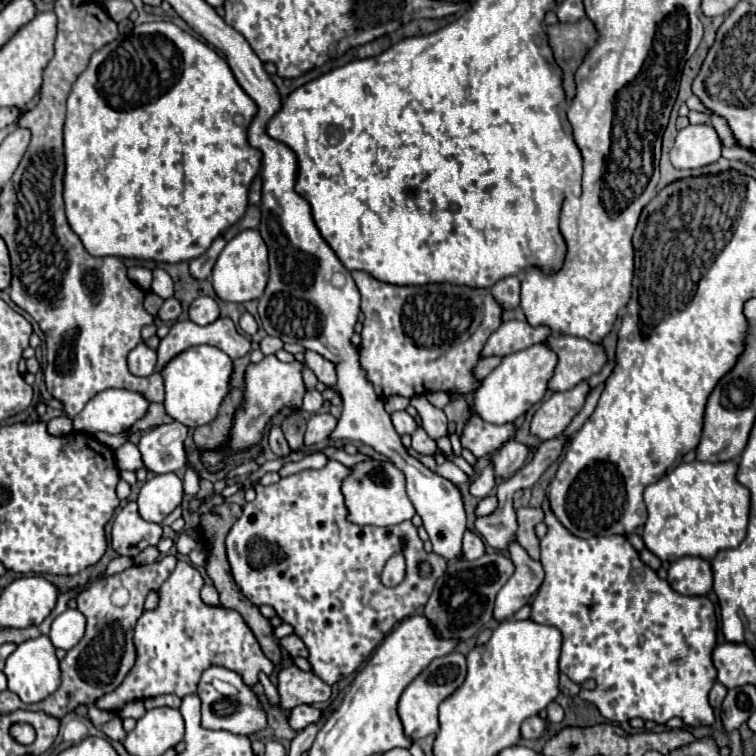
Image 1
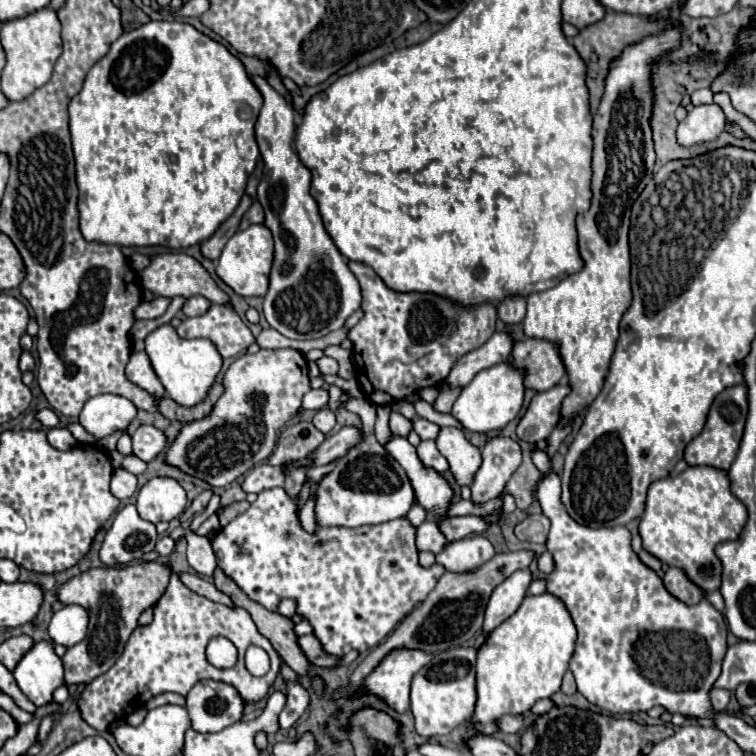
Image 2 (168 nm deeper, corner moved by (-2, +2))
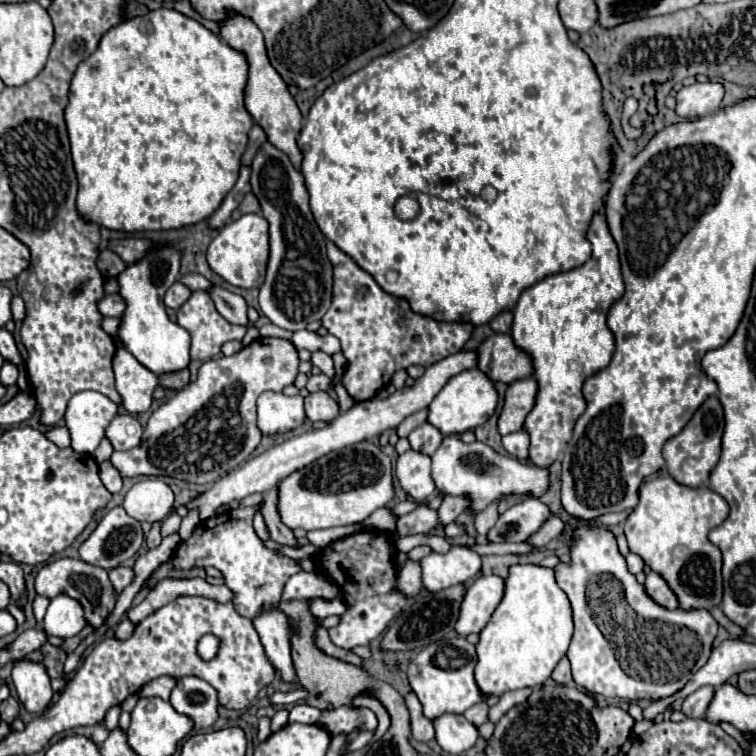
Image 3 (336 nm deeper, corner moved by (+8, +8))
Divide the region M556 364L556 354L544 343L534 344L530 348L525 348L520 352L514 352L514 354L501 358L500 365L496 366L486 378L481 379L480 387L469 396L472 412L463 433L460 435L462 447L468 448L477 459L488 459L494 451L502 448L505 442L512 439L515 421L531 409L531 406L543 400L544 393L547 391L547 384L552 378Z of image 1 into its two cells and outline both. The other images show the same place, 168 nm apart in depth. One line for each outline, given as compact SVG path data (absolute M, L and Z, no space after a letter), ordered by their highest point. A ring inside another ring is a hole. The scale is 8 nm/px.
M544 343L534 344L530 348L504 356L500 365L486 378L481 379L477 391L470 394L472 412L488 424L514 424L531 406L543 400L556 364L556 354Z
M471 412L469 421L460 435L460 443L477 459L488 459L494 451L502 448L505 442L512 439L514 430L513 423L488 424Z

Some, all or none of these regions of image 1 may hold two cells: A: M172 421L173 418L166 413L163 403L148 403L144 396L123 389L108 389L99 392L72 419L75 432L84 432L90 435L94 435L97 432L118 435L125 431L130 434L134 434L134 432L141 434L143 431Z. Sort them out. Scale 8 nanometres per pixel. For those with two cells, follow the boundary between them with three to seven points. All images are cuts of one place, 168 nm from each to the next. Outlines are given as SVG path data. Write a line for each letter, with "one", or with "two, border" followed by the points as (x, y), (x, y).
A: two, border (149, 403), (145, 412), (128, 430)

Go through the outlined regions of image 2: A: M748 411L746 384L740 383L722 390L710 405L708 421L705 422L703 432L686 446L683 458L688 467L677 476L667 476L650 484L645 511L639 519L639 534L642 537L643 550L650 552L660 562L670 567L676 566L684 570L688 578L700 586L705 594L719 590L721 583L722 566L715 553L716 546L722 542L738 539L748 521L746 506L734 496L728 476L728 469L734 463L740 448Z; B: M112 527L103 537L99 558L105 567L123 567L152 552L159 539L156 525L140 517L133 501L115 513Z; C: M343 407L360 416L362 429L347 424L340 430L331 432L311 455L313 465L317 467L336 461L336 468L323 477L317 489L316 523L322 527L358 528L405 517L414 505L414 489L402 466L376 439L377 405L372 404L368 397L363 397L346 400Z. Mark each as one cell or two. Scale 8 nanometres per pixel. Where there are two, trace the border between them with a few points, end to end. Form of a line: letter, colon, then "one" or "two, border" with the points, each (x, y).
A: two, border (688, 465), (713, 465), (727, 471)
B: one
C: two, border (361, 430), (360, 439), (336, 461)

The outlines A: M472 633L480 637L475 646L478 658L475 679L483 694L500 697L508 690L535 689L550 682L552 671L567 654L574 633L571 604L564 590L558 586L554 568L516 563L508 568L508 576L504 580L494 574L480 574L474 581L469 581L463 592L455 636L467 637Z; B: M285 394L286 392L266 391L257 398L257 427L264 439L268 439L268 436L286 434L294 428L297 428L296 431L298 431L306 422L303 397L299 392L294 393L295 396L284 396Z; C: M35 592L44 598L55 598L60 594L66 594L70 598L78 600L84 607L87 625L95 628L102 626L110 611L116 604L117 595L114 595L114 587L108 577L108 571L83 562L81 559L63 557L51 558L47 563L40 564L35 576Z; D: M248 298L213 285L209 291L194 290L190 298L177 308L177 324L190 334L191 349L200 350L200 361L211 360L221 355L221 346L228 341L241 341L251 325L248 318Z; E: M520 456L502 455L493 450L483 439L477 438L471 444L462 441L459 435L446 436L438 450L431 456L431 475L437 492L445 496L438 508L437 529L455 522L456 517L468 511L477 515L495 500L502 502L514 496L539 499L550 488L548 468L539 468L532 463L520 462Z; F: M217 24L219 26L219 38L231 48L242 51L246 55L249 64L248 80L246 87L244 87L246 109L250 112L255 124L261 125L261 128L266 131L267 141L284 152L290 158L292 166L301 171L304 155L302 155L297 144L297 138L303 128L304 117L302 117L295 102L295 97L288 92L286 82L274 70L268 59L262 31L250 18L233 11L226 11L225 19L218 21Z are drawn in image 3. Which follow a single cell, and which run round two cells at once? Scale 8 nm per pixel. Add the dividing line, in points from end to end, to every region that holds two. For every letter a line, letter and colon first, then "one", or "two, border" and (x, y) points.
A: two, border (503, 580), (501, 599), (479, 633)
B: one
C: one
D: two, border (209, 291), (213, 304), (228, 321), (246, 327)
E: two, border (445, 496), (461, 495), (466, 500), (466, 510)
F: one

